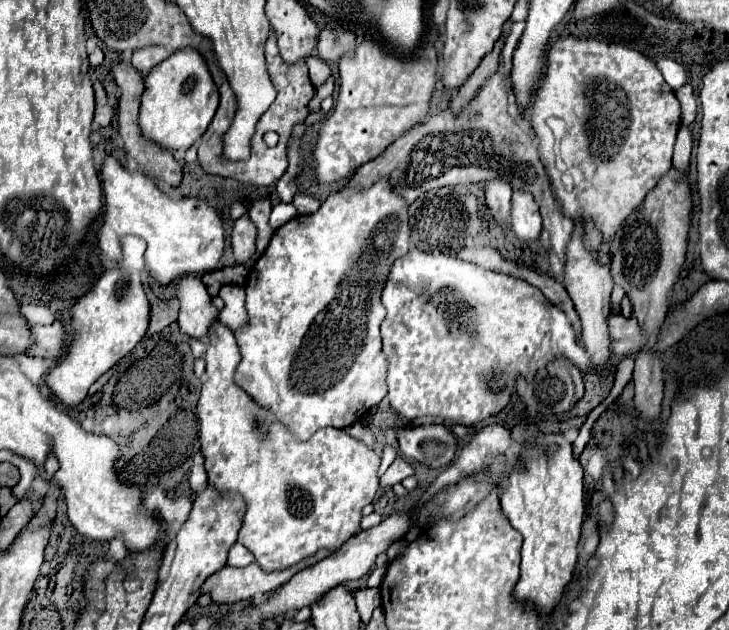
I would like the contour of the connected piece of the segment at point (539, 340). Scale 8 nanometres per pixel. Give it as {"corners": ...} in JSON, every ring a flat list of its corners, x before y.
{"corners":[[412,250,402,260,394,262,382,292,382,304,386,308,382,336,388,360,388,400,390,406,408,420,434,416,472,426,508,406,520,376,532,382,538,368,546,368,546,364,556,358,568,358,582,372,592,372,594,368,568,316,536,286,522,278,494,272,456,256,446,256,438,250]]}

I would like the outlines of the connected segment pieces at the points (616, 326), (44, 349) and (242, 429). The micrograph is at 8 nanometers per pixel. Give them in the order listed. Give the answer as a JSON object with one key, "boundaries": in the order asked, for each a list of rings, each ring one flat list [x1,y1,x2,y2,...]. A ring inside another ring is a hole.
{"boundaries":[[[622,314,610,316,610,336,614,340,614,352,618,356,634,356,642,350,646,338,634,316,626,318]],[[54,322,50,326,32,326,36,336,36,344,28,350,28,356,40,356,50,360,60,360,64,356,64,340,66,330,62,322]],[[220,322,210,328,204,360,206,382,198,400,200,450,208,472,208,484,220,494,234,492,244,498,246,512,242,518,242,528,238,532,238,542,254,554,256,564,266,572,296,566,322,548,338,550,350,536,358,534,362,508,370,504,378,492,376,470,380,466,380,458,376,456,376,452,362,440,352,438,346,430,332,426,318,430,304,442,294,438,292,430,282,424,274,416,274,412,260,406,234,382,234,372,240,364,240,352,234,334]]]}

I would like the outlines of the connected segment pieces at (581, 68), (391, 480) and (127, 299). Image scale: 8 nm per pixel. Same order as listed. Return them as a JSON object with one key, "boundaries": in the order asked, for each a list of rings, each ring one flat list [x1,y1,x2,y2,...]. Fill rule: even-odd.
{"boundaries":[[[570,36,558,40,548,52,546,74,538,86,532,106,532,128,538,138,540,162,550,178,550,188,562,208,562,214,574,224,592,222,602,234,602,244,592,252,602,266,612,264,612,238,624,226,626,218,642,206,646,194,656,188,672,166,672,148,680,128,680,102,674,96,674,90,664,82,658,66,642,52,597,38],[550,116,566,122,566,132,560,140,564,166,556,166,552,150,554,136,546,124]],[[396,456,394,464,380,476,380,486,392,488,396,482,402,482,406,476,412,476,412,474,414,474,412,466,402,456]],[[124,236,122,250,124,260,114,270,106,270,92,286,92,290,72,306,72,326,76,330,72,348,62,358,62,362,46,376,46,384,66,406,80,404,86,398,92,382,108,372,120,358,124,358,138,344,148,328,150,303,142,284,142,256,146,250,146,242,136,236]]]}

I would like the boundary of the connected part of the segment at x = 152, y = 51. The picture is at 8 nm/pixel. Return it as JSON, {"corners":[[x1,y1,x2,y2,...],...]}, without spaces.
{"corners":[[140,48,132,56,132,64,140,72,150,72,154,66,158,66,162,60,166,60,172,52,168,48]]}

